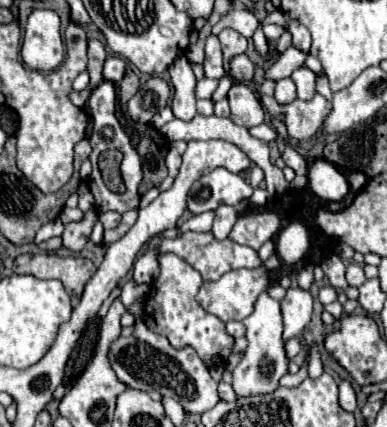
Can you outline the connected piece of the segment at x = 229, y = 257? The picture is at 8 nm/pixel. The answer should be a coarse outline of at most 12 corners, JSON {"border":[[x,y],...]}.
{"border":[[212,232],[162,238],[174,252],[214,282],[238,268],[260,268],[256,250]]}

